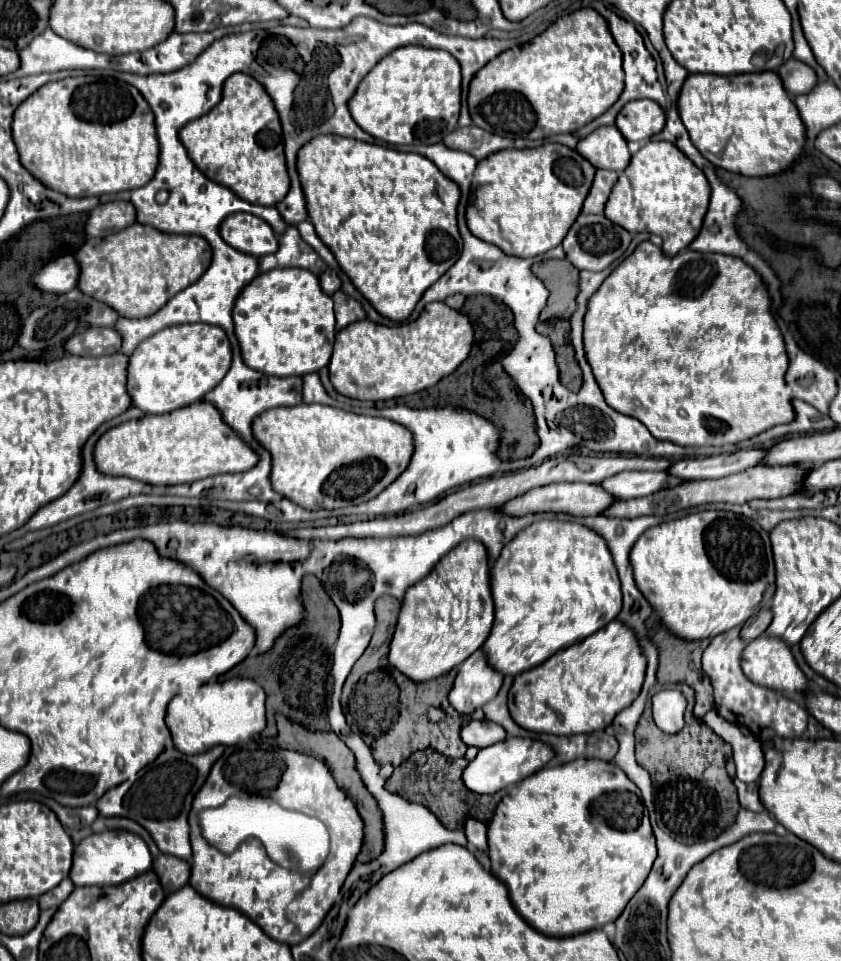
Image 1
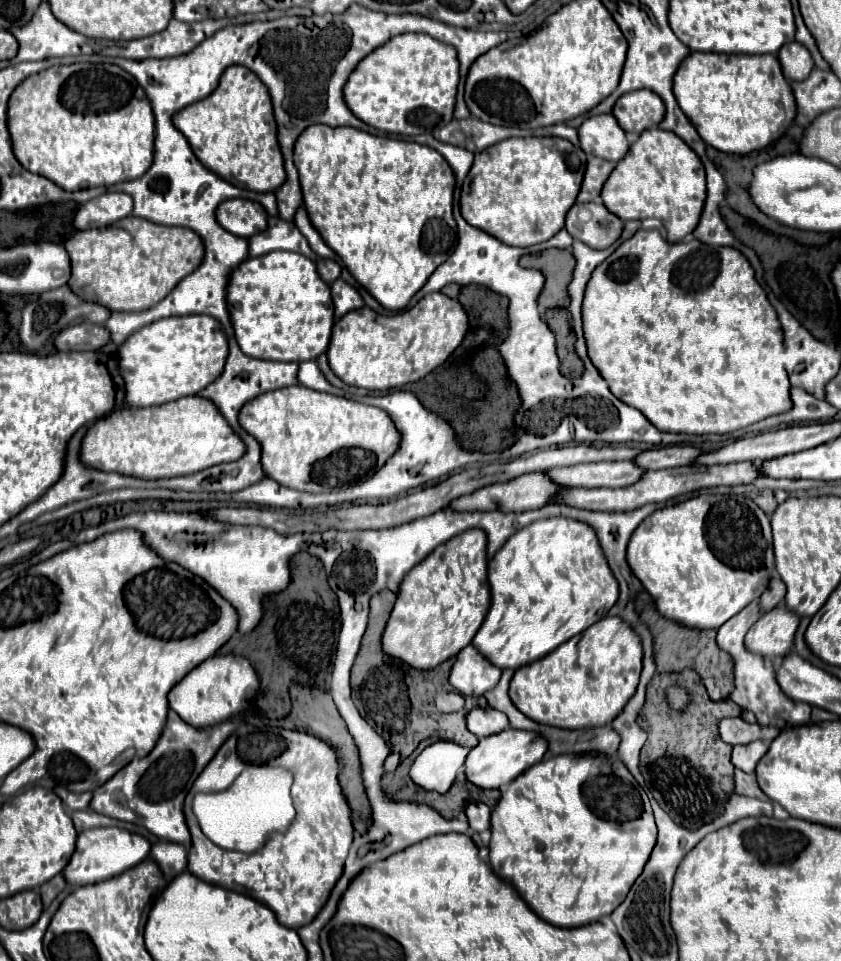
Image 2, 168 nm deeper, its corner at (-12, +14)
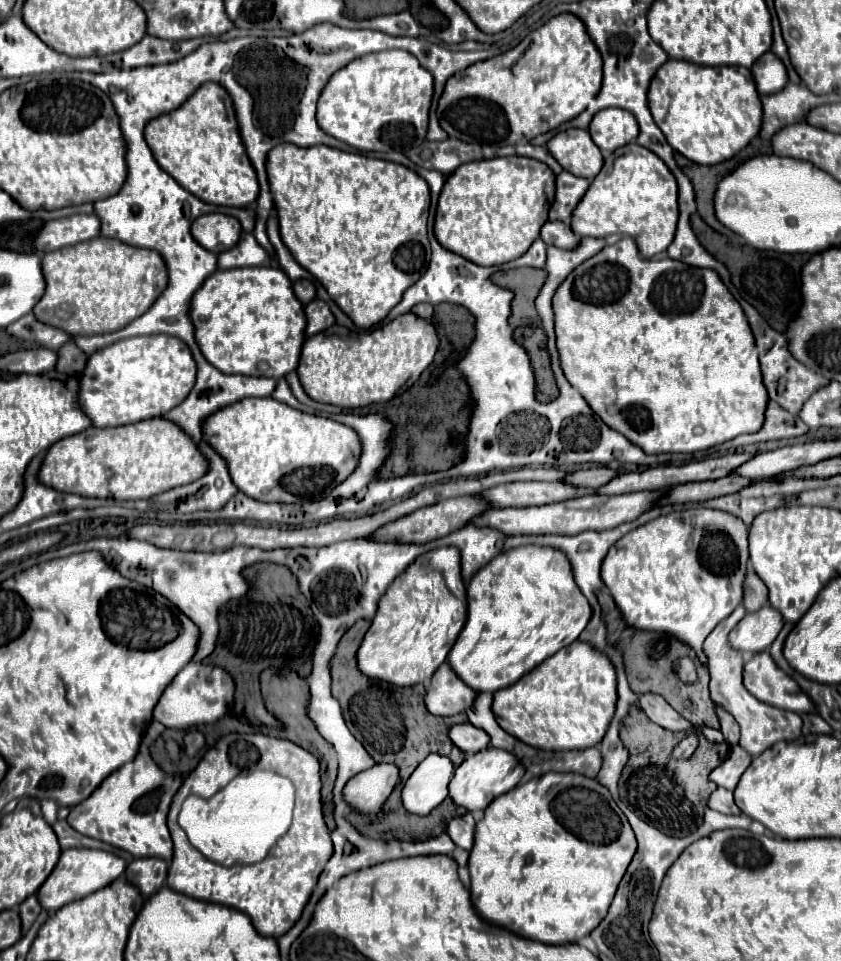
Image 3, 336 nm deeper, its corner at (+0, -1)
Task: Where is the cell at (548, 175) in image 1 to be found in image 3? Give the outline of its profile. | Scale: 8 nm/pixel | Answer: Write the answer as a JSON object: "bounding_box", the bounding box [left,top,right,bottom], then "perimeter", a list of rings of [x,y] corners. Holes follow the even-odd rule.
{"bounding_box":[435,155,555,265],"perimeter":[[[511,155],[467,163],[447,177],[437,205],[435,237],[477,265],[503,265],[527,253],[547,223],[553,201],[555,173],[537,159]]]}

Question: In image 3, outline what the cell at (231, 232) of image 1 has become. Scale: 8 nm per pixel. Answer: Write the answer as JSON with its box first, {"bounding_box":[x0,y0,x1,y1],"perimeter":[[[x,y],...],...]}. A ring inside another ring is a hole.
{"bounding_box":[191,213,241,253],"perimeter":[[[207,213],[193,221],[191,235],[199,245],[213,253],[223,253],[233,249],[241,237],[241,223],[223,213]]]}

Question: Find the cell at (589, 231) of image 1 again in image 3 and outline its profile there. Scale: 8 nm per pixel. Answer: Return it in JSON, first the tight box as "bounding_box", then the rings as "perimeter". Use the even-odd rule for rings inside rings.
{"bounding_box":[541,221,581,249],"perimeter":[[[547,221],[541,227],[541,239],[547,245],[555,245],[559,249],[571,249],[571,247],[579,247],[581,237],[575,235],[571,231],[571,227],[563,221]]]}

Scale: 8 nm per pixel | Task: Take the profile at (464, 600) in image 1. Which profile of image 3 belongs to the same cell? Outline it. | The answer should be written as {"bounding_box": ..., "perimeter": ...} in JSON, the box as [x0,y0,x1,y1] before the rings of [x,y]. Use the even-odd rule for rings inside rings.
{"bounding_box":[357,547,467,687],"perimeter":[[[439,547],[421,557],[417,557],[385,591],[379,601],[377,615],[357,651],[357,661],[361,673],[371,679],[387,681],[399,687],[411,687],[425,683],[433,677],[439,665],[447,659],[451,647],[455,645],[463,625],[467,621],[467,591],[461,577],[461,555],[455,547]]]}

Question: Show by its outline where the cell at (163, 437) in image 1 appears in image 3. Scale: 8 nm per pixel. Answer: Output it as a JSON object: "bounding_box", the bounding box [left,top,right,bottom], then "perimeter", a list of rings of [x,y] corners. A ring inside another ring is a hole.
{"bounding_box":[39,417,207,499],"perimeter":[[[163,417],[145,419],[139,423],[123,427],[89,427],[79,435],[71,435],[55,443],[39,471],[39,481],[47,487],[53,487],[63,493],[79,493],[83,497],[113,497],[113,499],[149,499],[157,493],[169,491],[171,487],[193,483],[195,479],[207,473],[207,457],[195,447],[189,435],[183,435],[183,429],[177,423],[171,423]]]}

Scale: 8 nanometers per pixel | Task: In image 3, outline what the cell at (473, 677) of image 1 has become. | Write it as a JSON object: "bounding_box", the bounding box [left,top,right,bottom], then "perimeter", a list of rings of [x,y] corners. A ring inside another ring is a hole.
{"bounding_box":[425,663,477,717],"perimeter":[[[443,663],[431,679],[431,685],[425,695],[425,705],[429,713],[449,717],[469,709],[475,697],[477,693],[457,677],[449,663]]]}

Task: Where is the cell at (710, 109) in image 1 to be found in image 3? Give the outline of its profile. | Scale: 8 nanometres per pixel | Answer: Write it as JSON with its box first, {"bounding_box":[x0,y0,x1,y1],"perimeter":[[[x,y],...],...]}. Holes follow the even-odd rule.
{"bounding_box":[649,59,763,165],"perimeter":[[[669,59],[649,85],[649,109],[669,145],[699,165],[717,165],[743,151],[763,123],[761,97],[745,67],[695,67]]]}

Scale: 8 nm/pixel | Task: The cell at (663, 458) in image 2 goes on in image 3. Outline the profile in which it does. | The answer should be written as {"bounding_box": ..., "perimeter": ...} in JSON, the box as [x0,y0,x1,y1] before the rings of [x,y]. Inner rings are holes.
{"bounding_box":[565,467,619,487],"perimeter":[[[591,467],[591,469],[579,469],[573,475],[569,475],[565,481],[577,487],[603,487],[603,483],[609,483],[611,479],[615,479],[619,475],[619,471],[615,469],[607,469],[607,467]]]}

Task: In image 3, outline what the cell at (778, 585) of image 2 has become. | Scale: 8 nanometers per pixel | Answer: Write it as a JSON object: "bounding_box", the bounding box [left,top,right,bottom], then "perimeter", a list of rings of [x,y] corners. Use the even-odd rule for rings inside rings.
{"bounding_box":[743,567,769,613],"perimeter":[[[749,567],[747,571],[747,579],[745,579],[745,599],[743,605],[747,609],[747,613],[759,611],[761,607],[765,607],[769,603],[769,591],[765,587],[765,583],[757,577],[757,573]]]}

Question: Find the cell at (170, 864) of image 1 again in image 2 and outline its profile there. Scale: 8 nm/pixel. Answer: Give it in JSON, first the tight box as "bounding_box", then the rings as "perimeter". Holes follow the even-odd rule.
{"bounding_box":[149,842,187,880],"perimeter":[[[157,842],[149,854],[161,868],[165,880],[173,880],[177,874],[187,870],[187,850],[175,842]]]}

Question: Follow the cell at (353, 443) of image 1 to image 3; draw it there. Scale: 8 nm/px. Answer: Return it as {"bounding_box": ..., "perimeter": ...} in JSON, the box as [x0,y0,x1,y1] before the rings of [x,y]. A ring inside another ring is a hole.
{"bounding_box":[205,397,361,503],"perimeter":[[[271,397],[241,399],[213,413],[205,425],[209,441],[227,461],[241,493],[271,503],[303,503],[327,497],[359,465],[361,443],[351,427],[297,411]]]}

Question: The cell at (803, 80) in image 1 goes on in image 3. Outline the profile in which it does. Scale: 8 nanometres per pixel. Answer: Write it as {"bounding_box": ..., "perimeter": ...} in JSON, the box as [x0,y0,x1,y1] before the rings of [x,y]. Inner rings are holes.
{"bounding_box":[751,51,789,95],"perimeter":[[[771,51],[763,57],[759,57],[755,61],[755,67],[751,67],[751,71],[753,71],[755,83],[757,83],[757,89],[761,95],[771,95],[775,91],[781,91],[789,81],[785,65]]]}

